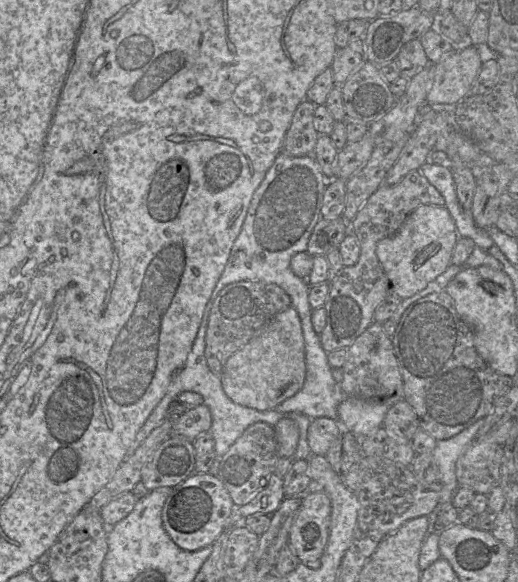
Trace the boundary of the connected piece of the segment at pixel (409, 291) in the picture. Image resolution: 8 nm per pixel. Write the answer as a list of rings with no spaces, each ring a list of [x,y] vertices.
[[[445,206],[417,207],[395,234],[377,244],[376,254],[389,280],[391,293],[405,299],[424,289],[451,264],[458,239],[455,222]]]

